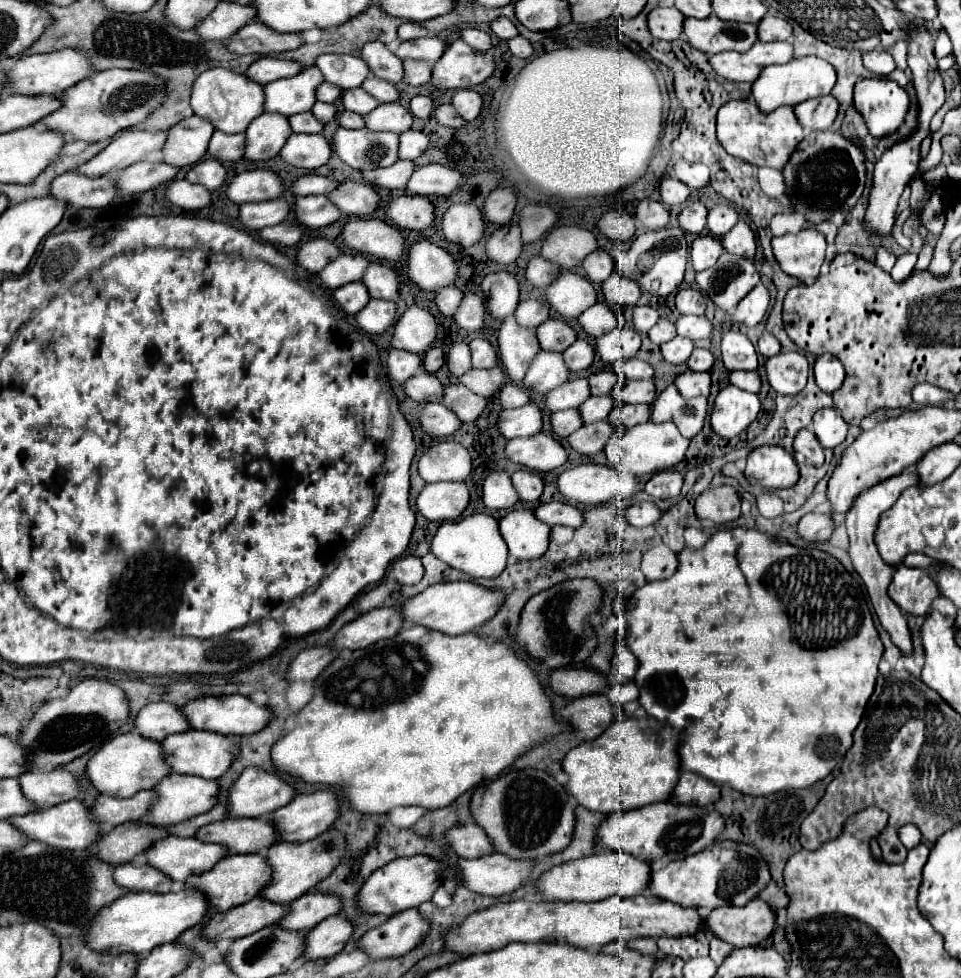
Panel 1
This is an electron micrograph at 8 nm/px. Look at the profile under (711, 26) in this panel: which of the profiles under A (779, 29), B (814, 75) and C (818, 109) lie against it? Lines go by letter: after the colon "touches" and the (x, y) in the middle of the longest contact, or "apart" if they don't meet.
A: touches (757, 31)
B: apart
C: apart

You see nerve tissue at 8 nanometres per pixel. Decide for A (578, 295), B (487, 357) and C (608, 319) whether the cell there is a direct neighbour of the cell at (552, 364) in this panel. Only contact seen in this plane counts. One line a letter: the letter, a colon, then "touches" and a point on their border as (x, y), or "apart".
A: apart
B: apart
C: apart

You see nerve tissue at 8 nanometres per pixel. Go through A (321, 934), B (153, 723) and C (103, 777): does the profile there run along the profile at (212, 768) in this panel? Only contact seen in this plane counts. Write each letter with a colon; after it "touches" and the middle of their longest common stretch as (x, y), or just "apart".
A: apart
B: touches (176, 733)
C: touches (164, 757)

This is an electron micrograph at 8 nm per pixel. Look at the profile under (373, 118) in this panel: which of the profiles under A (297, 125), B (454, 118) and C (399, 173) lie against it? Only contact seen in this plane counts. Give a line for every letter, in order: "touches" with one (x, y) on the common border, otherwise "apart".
A: apart
B: apart
C: apart

